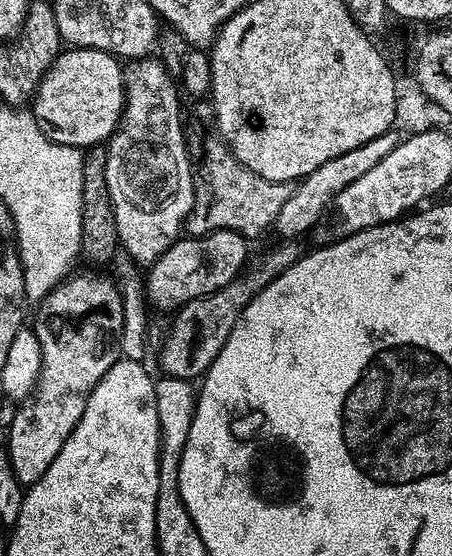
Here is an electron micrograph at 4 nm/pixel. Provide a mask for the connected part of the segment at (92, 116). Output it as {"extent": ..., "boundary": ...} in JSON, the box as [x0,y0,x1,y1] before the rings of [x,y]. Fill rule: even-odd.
{"extent":[32,46,126,150],"boundary":[[[70,46],[59,52],[44,74],[32,111],[40,130],[52,142],[89,150],[105,145],[113,136],[125,101],[126,77],[119,57],[95,48]]]}

